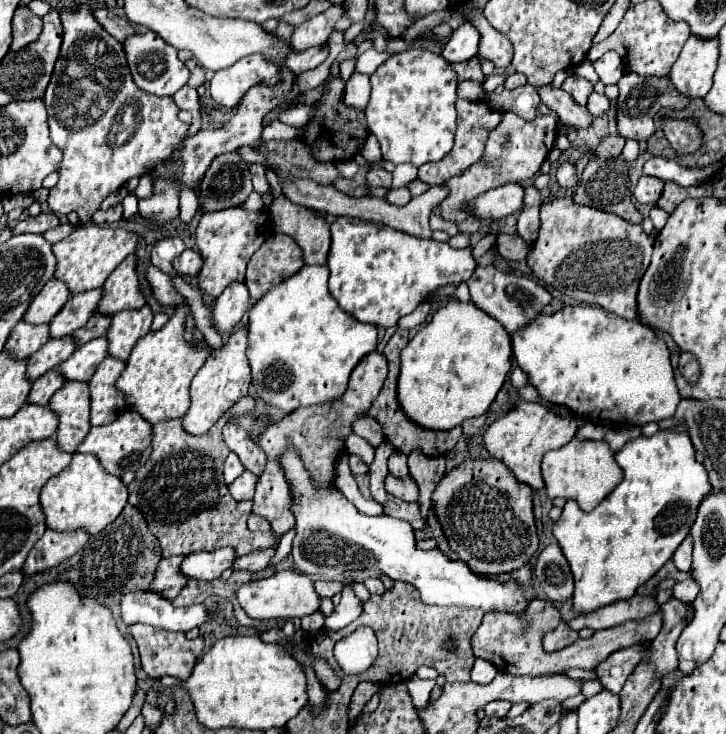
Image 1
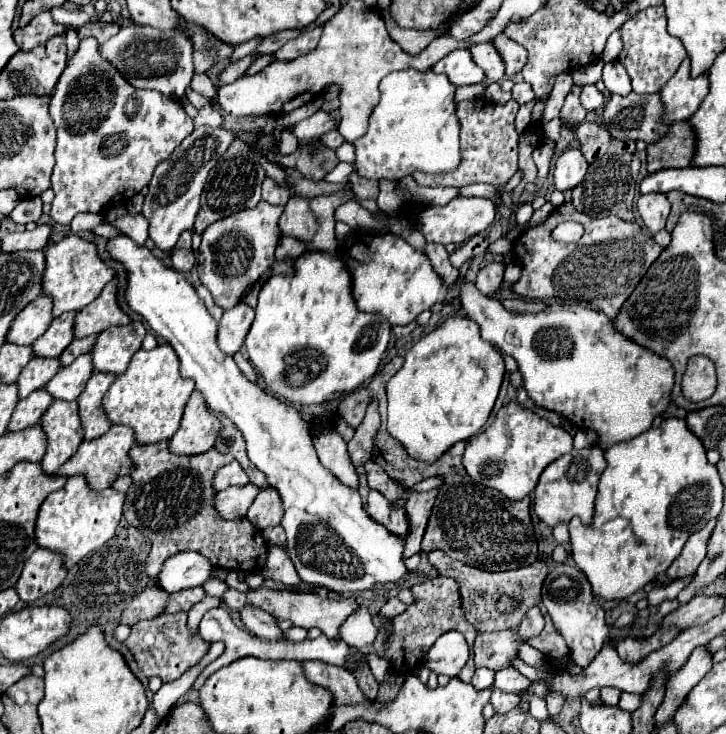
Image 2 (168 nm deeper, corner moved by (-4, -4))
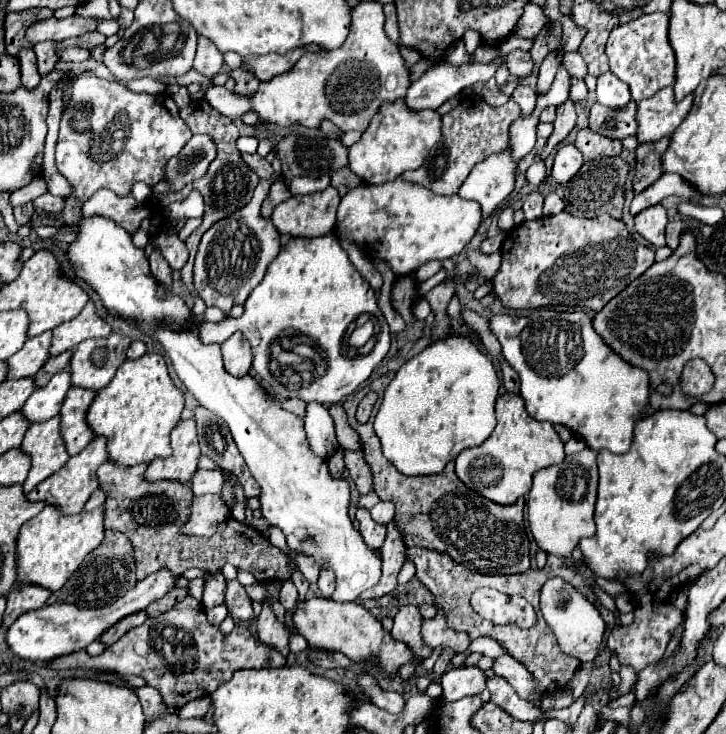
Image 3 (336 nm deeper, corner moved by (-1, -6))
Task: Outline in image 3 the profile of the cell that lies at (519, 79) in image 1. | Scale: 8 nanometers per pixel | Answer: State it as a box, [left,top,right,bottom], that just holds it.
[511,86,537,116]

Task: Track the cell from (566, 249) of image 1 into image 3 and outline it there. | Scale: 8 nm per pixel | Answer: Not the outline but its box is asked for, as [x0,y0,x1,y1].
[493,212,655,312]

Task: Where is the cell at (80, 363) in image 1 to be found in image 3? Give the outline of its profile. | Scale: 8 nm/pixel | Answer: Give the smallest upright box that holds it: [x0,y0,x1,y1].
[21,370,71,422]

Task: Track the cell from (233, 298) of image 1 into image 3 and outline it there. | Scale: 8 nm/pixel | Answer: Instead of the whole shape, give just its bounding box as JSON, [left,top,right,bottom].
[221,332,253,376]

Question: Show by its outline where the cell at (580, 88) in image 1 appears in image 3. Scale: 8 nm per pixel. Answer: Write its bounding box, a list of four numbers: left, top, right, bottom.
[541,100,577,158]

